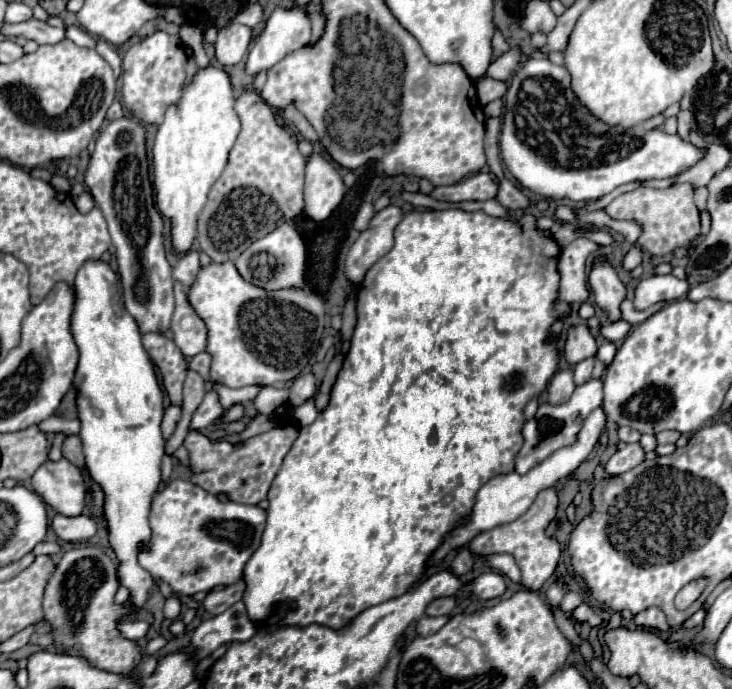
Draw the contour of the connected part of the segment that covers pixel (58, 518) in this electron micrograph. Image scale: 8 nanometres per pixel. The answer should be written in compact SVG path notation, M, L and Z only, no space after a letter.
M56 514L52 520L52 530L64 542L90 540L96 534L96 528L98 528L96 520L92 516L86 516L86 514L80 514L80 516Z

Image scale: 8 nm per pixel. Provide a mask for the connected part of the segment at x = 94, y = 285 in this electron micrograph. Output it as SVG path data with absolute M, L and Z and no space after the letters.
M86 260L78 270L74 280L76 306L72 314L72 334L80 350L80 360L74 376L74 388L78 392L78 418L80 418L80 438L84 444L86 466L92 480L104 492L104 516L108 524L108 542L118 558L118 582L130 592L130 606L142 608L154 588L150 572L138 564L138 554L148 550L152 536L148 516L152 498L160 486L160 462L164 456L164 438L160 434L160 422L164 414L164 394L156 382L154 366L146 350L142 348L142 336L138 324L126 312L122 298L116 288L116 274L102 260Z

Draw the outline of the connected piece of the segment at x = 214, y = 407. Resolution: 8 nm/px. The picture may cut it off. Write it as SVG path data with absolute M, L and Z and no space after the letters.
M208 392L208 394L204 396L202 404L196 408L196 412L194 412L194 416L192 416L190 430L196 430L196 432L204 430L204 428L210 426L222 412L224 412L224 410L222 410L222 406L220 406L220 402L218 402L216 392Z

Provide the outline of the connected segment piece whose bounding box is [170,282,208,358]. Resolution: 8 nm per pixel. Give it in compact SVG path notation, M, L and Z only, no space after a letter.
M174 284L174 296L176 296L176 318L172 316L172 332L174 332L174 342L182 350L186 358L196 356L198 352L206 350L208 342L208 328L204 320L196 314L192 304L188 302L186 296L186 286L184 284Z

